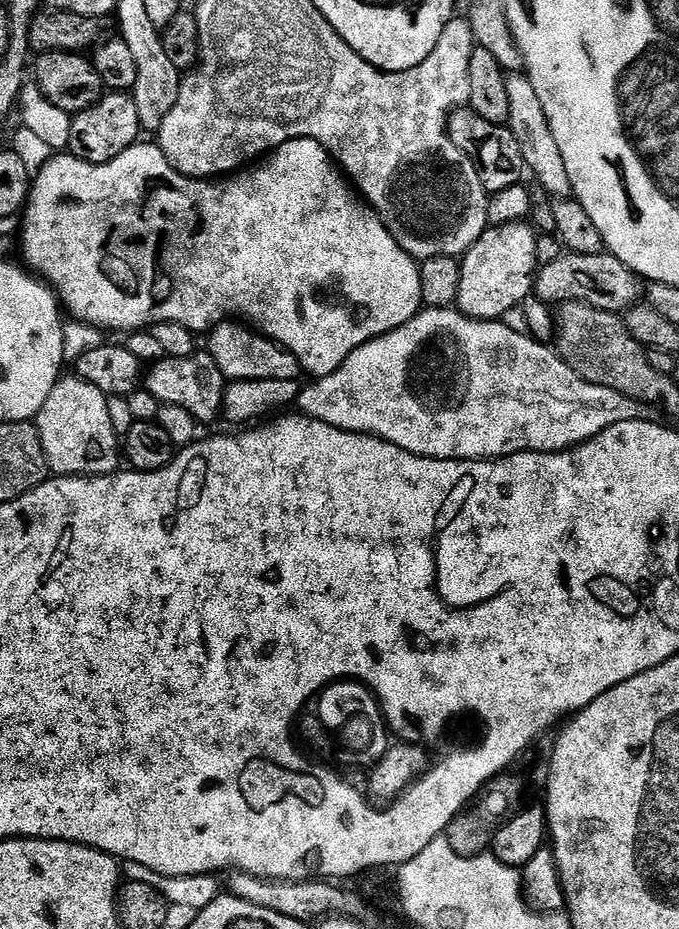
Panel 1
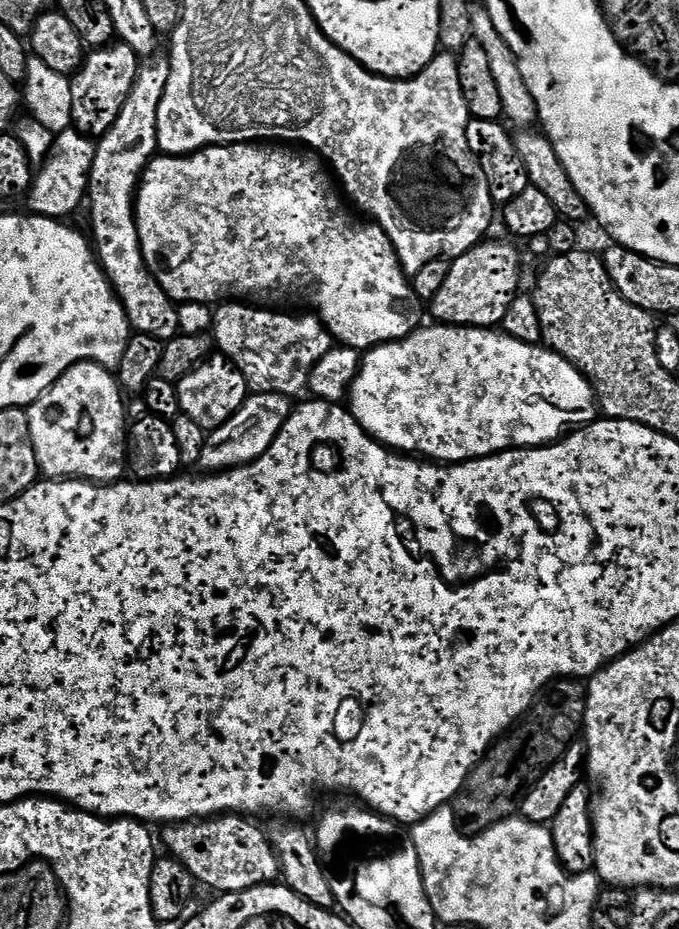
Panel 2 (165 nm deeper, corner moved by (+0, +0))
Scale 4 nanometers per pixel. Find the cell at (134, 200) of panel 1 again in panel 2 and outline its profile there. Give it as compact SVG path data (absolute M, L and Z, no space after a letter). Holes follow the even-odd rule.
M249 142L219 144L213 148L204 148L200 152L192 152L188 156L160 154L146 166L144 177L140 179L140 187L136 190L136 233L142 258L150 274L158 282L158 286L162 286L162 290L166 290L168 297L177 305L212 304L211 306L216 306L221 302L247 302L253 306L276 306L279 305L276 304L279 300L284 300L287 296L292 296L304 288L305 302L312 304L311 311L319 316L337 345L367 350L376 348L380 344L388 344L391 340L404 340L410 333L421 327L422 301L416 297L412 280L404 271L404 267L400 265L398 254L387 234L375 222L363 224L359 218L361 219L346 203L329 165L317 153L301 150L296 146L269 146L264 142Z

